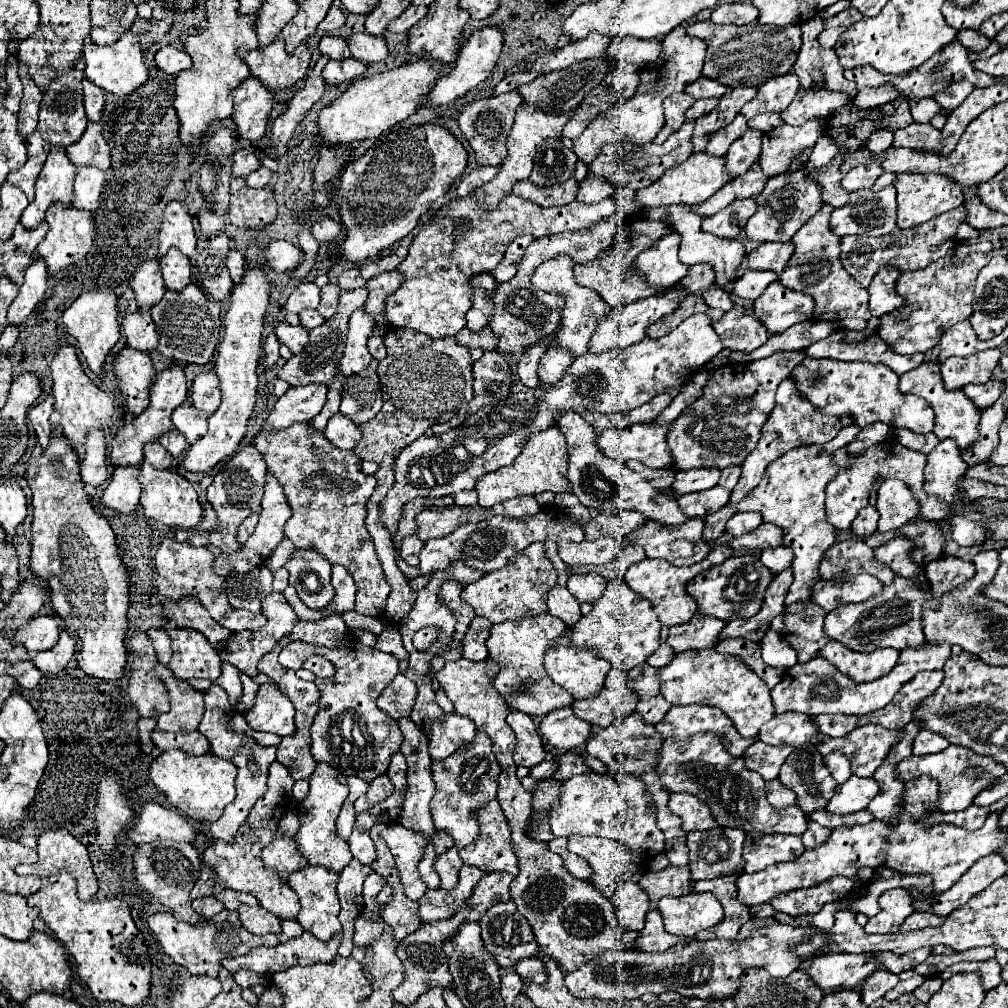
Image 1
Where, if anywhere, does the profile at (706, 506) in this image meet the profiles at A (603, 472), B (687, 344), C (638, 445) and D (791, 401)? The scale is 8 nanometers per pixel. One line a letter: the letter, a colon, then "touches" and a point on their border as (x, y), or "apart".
A: touches (681, 509)
B: apart
C: apart
D: touches (721, 507)

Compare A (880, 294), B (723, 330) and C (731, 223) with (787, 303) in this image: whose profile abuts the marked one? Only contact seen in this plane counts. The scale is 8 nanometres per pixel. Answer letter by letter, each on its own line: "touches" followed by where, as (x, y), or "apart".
A: apart
B: touches (761, 323)
C: apart

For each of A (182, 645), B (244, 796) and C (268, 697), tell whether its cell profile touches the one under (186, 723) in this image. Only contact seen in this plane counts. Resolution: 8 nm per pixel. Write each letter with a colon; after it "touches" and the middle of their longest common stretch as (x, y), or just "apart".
A: touches (175, 676)
B: touches (203, 711)
C: apart

